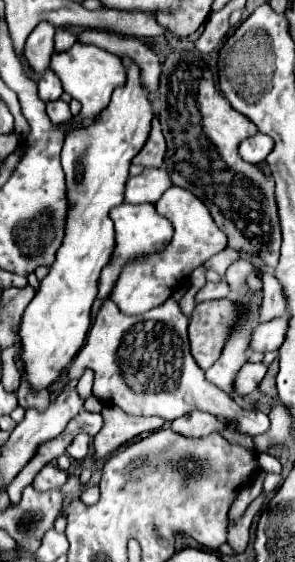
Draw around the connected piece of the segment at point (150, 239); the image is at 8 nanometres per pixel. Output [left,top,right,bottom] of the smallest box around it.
[98,204,172,300]

